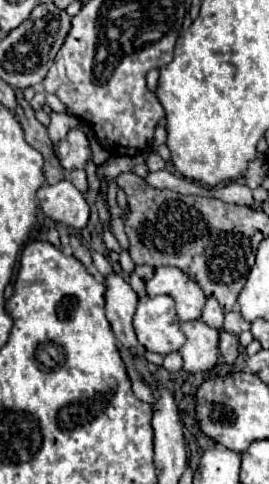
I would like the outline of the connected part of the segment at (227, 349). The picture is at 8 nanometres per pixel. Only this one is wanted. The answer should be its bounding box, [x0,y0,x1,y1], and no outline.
[219,330,239,364]

